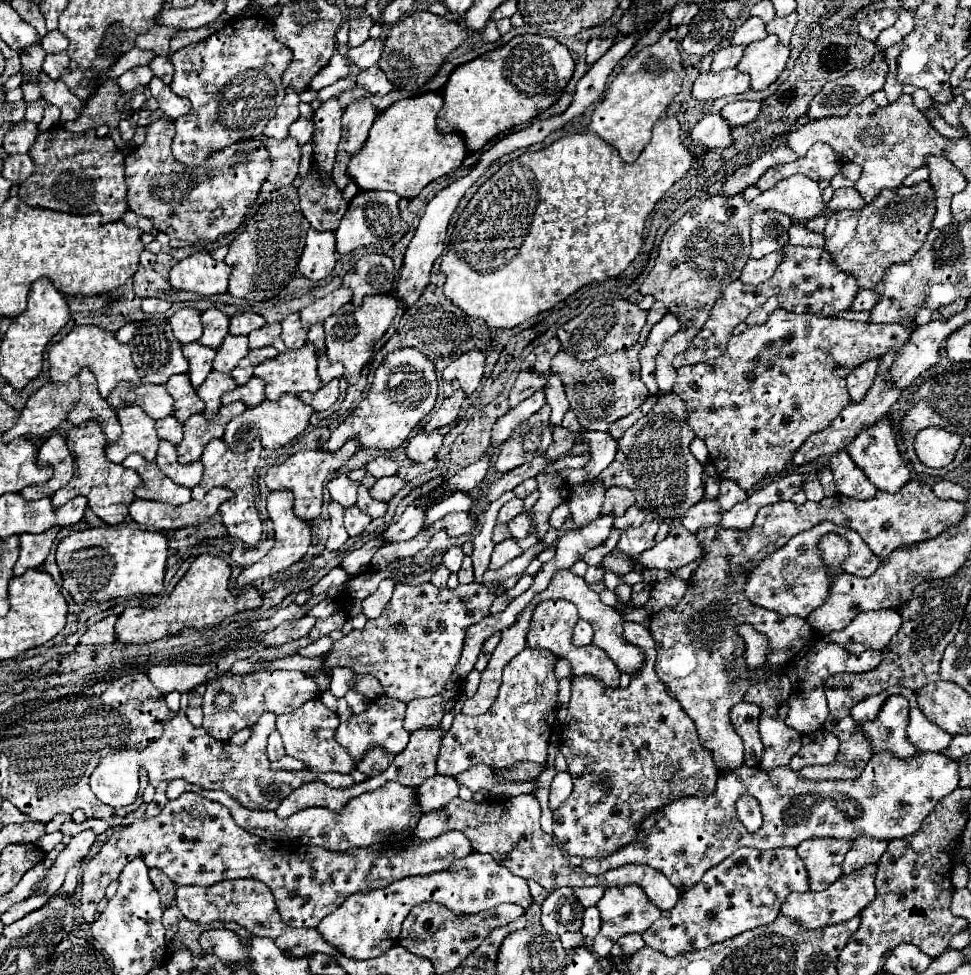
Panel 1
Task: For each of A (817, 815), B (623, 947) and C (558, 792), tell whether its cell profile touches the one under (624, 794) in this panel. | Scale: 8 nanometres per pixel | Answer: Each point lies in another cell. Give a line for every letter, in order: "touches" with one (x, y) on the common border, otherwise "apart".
A: touches (652, 812)
B: apart
C: touches (571, 791)

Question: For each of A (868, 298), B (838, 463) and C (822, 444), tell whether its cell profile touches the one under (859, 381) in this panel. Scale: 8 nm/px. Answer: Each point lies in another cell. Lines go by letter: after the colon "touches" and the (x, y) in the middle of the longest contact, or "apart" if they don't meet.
A: apart
B: apart
C: touches (871, 383)

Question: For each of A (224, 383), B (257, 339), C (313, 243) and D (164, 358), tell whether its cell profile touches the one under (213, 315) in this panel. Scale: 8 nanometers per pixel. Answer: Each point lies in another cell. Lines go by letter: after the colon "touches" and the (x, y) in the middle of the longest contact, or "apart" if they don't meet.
A: apart
B: apart
C: apart
D: apart

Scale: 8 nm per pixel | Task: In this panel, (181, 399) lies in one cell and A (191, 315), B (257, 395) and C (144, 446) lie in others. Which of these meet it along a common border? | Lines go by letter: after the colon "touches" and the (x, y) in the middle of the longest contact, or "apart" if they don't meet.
A: apart
B: apart
C: apart

